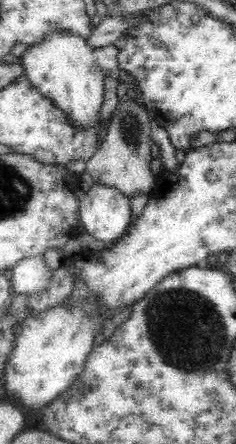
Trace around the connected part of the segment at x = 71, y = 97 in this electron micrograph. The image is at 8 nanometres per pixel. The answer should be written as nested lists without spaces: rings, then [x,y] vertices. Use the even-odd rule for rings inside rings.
[[[54,33],[48,36],[40,45],[28,47],[21,56],[24,73],[30,83],[69,119],[76,131],[90,131],[98,124],[100,107],[104,101],[104,70],[100,67],[94,52],[86,45],[85,38],[66,33]]]

